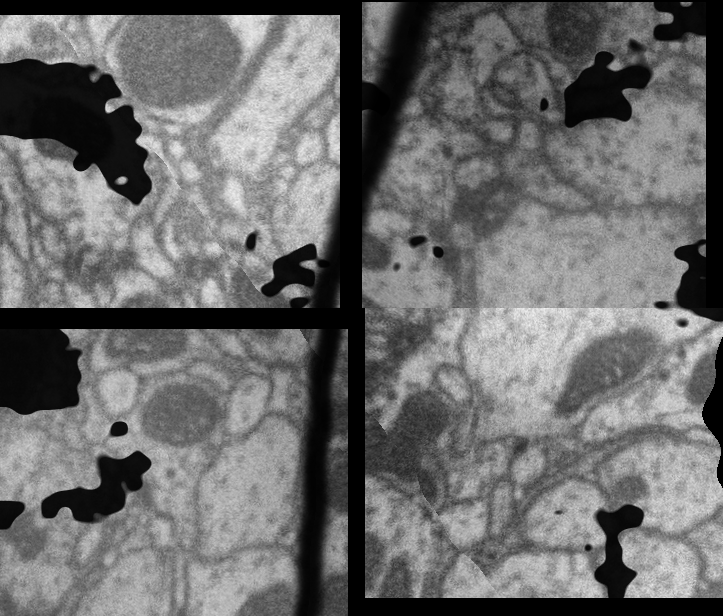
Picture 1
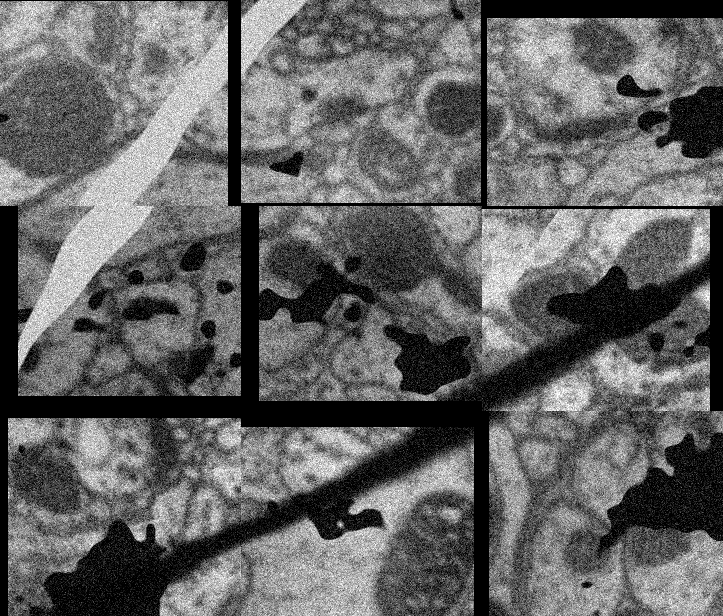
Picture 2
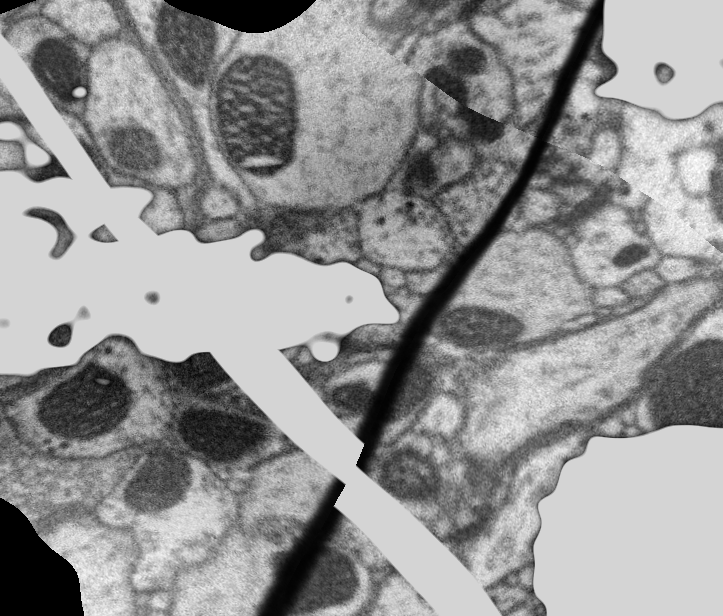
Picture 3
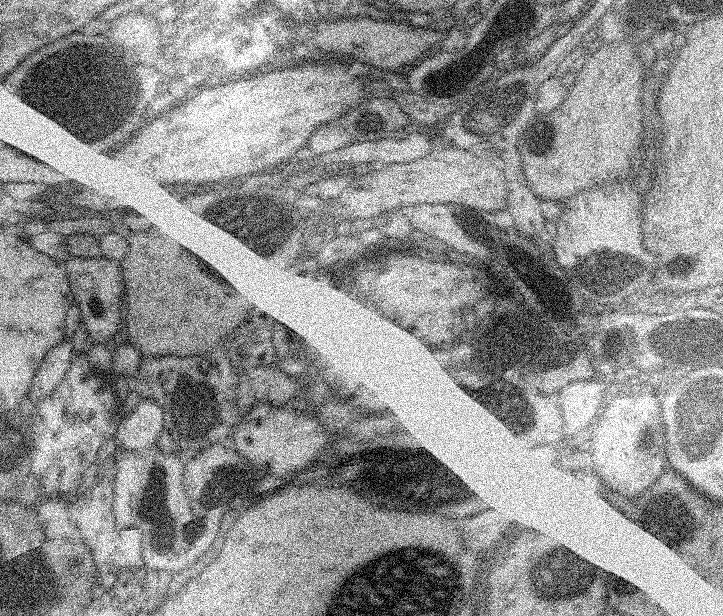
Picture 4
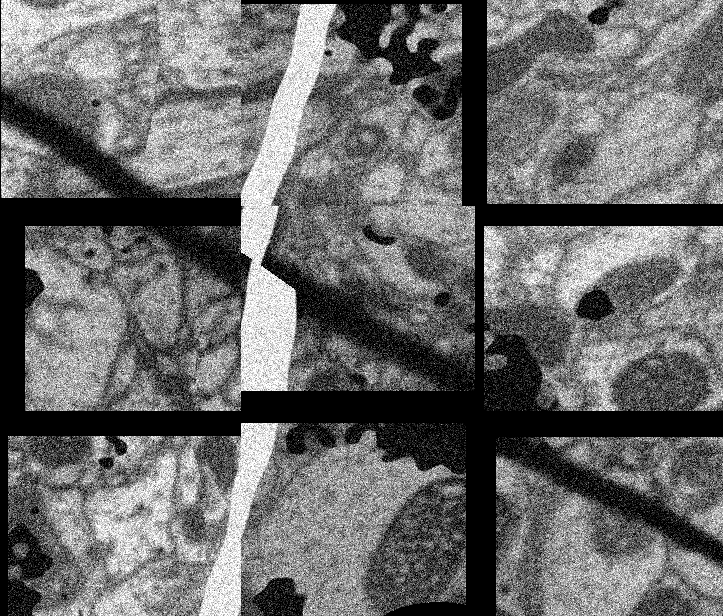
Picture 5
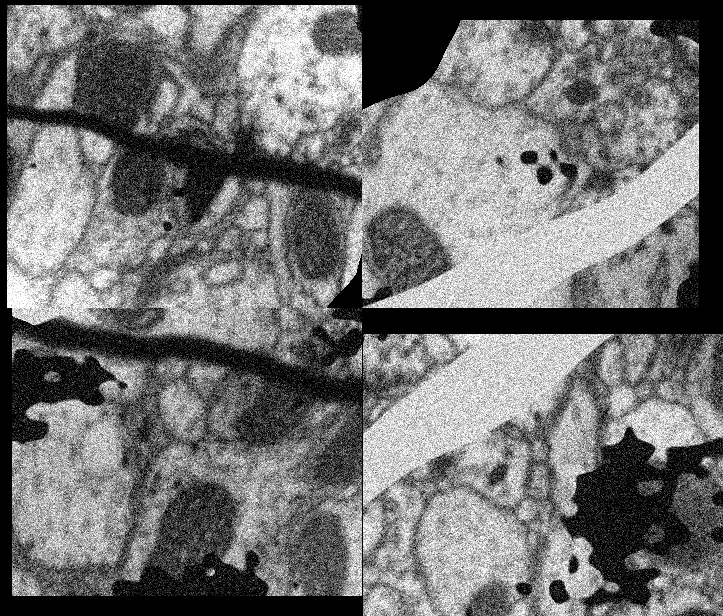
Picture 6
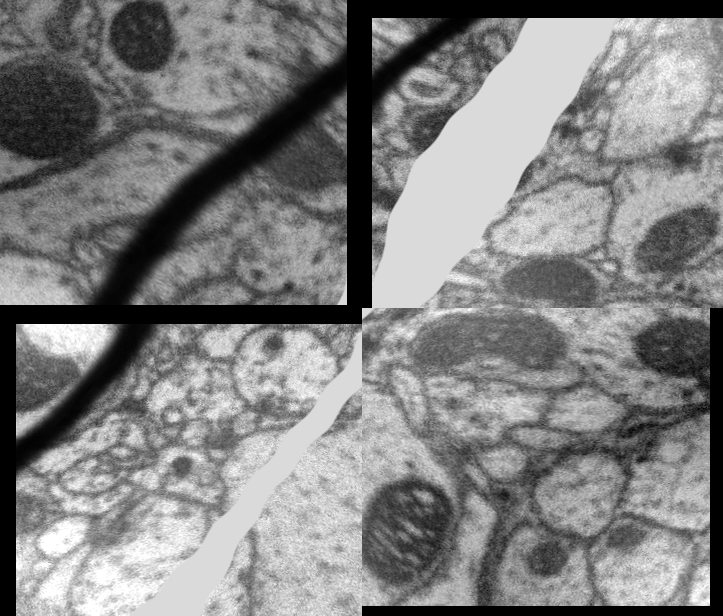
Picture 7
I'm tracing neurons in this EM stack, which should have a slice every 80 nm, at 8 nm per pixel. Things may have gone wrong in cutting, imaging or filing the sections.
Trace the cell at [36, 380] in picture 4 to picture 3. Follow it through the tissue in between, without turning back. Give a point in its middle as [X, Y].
[633, 195]

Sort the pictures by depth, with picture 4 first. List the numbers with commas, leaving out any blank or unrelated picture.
4, 5, 3, 2, 6, 7, 1

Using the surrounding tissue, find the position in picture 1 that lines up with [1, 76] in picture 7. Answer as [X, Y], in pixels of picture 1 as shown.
[124, 20]

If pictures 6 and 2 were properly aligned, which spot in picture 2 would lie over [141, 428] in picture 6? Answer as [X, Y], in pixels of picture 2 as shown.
[642, 421]

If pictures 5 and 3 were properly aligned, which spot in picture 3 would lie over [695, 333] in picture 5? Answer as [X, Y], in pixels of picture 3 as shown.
[77, 454]

